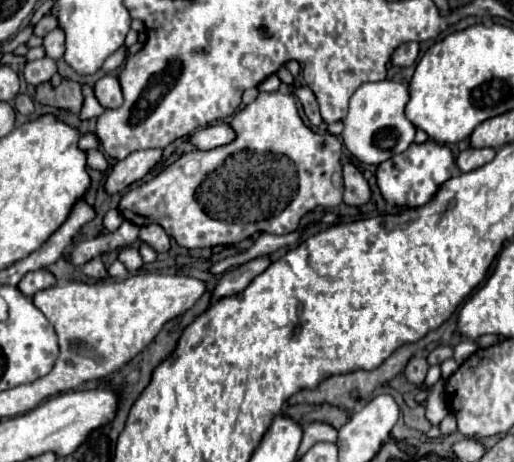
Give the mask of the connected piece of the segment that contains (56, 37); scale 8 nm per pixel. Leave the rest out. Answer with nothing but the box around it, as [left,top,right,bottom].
[43,29,65,61]

